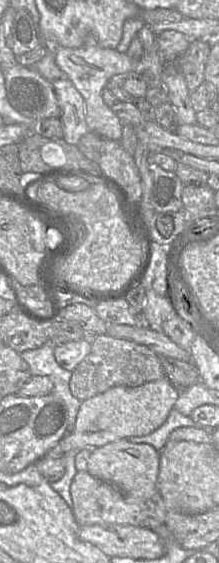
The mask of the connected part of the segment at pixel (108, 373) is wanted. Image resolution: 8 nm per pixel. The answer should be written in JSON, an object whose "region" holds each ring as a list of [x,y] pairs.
{"region":[[[102,334],[93,338],[90,353],[72,371],[69,388],[74,397],[84,401],[111,387],[135,387],[164,377],[160,357],[150,348]]]}

